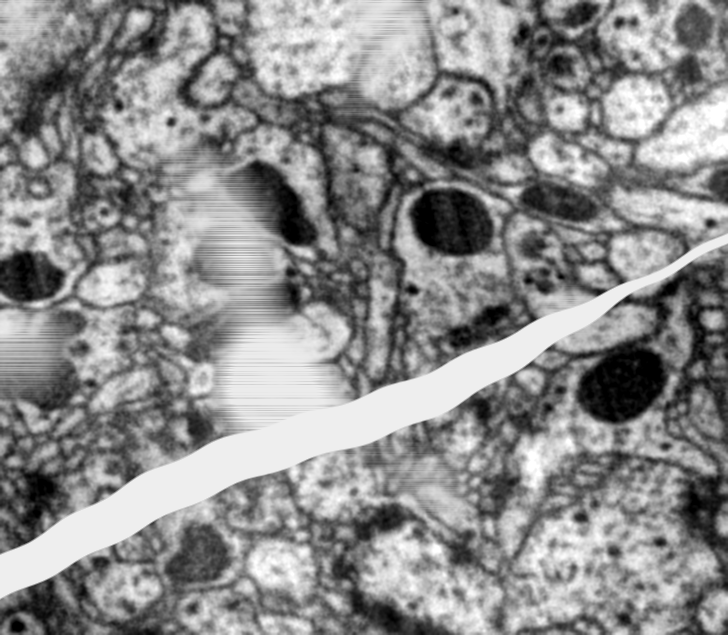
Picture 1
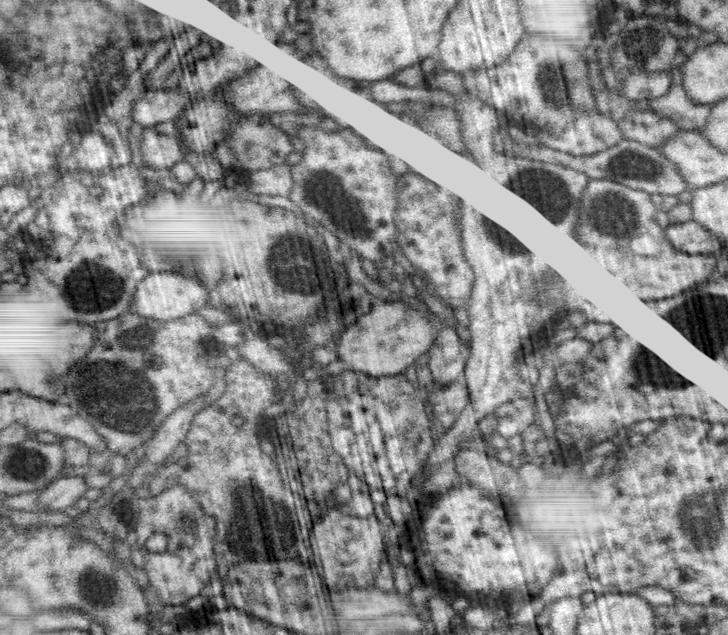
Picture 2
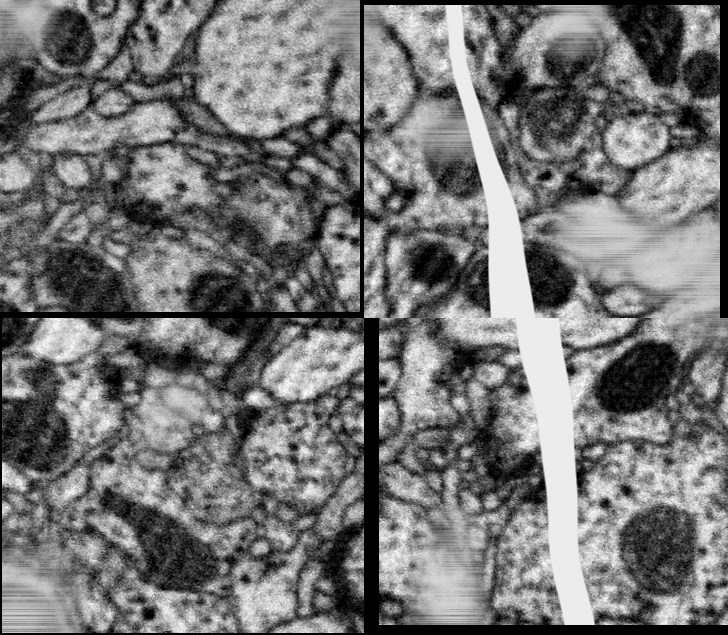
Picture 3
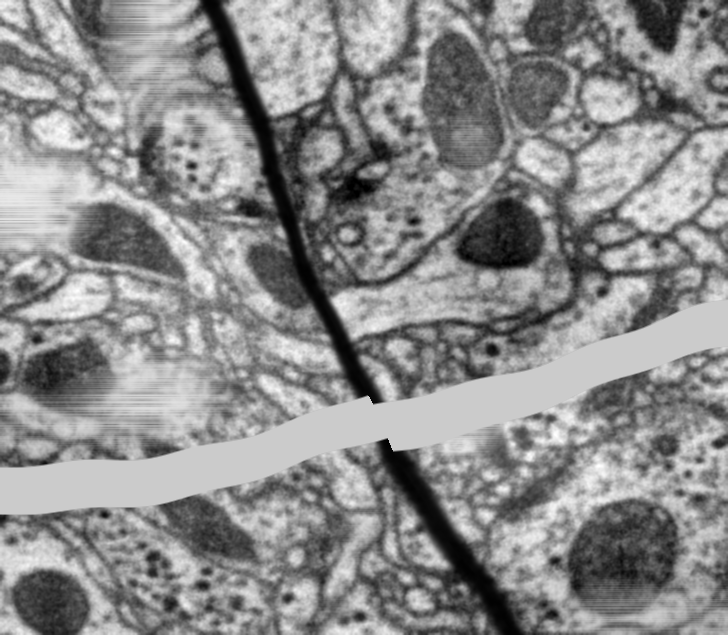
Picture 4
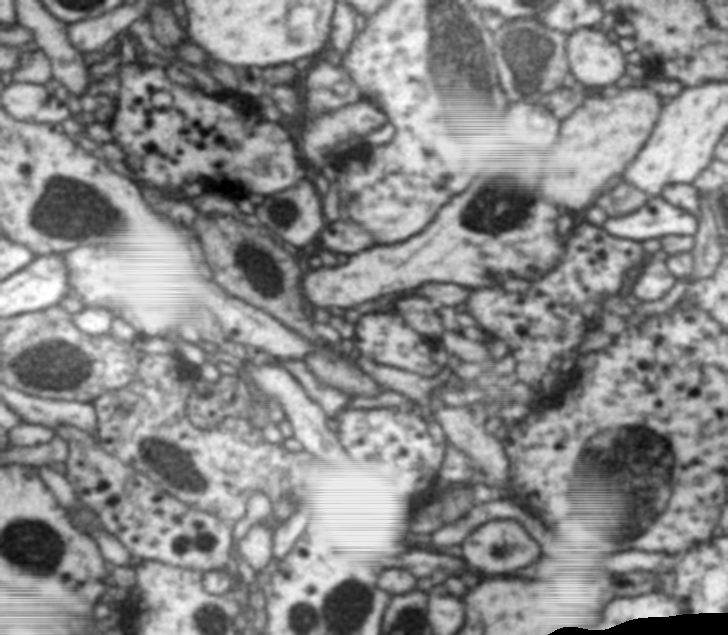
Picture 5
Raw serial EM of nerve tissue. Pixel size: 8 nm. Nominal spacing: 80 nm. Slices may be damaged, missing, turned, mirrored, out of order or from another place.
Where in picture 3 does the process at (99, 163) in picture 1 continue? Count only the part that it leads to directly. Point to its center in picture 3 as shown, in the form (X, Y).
(73, 171)

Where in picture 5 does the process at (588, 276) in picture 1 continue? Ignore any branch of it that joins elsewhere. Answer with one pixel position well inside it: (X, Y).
(657, 218)

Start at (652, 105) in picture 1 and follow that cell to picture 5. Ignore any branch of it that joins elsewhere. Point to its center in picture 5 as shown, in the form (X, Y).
(593, 58)

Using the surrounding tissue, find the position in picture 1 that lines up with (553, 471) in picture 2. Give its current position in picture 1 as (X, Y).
(500, 502)

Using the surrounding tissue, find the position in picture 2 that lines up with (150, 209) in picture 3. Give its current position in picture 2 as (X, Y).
(236, 178)

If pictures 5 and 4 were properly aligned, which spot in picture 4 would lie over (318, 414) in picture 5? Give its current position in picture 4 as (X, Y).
(363, 472)

